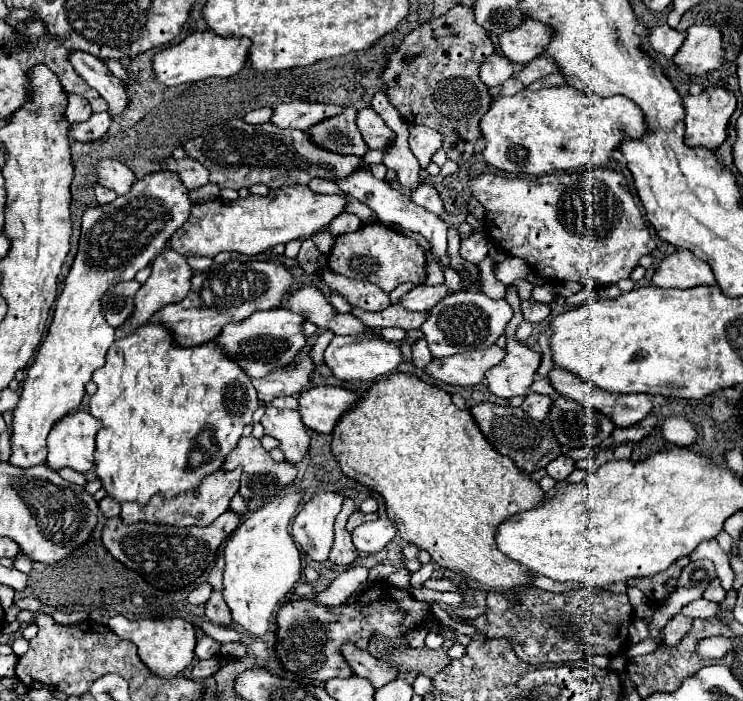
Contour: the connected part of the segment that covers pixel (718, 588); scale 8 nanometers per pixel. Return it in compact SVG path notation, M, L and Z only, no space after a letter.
M714 579L714 581L712 581L712 587L708 587L708 589L704 591L704 599L714 601L714 603L720 603L724 597L726 597L726 591L724 591L724 587L720 585L720 579Z

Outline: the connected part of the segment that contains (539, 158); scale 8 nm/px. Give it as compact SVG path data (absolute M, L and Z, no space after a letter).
M570 85L542 87L538 91L522 89L512 97L494 99L488 113L482 115L480 131L486 139L486 147L482 155L490 165L502 171L524 173L524 175L544 175L554 171L602 167L608 163L610 153L618 149L624 129L632 137L640 137L646 131L642 111L628 97L620 97L620 95L596 97L592 93L580 91Z

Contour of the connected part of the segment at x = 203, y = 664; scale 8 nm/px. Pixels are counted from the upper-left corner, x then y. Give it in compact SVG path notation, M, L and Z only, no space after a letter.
M206 659L206 661L198 661L192 669L192 679L206 679L212 677L218 669L220 669L220 661L218 659Z

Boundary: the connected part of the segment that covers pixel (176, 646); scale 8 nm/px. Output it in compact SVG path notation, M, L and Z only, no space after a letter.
M116 615L108 621L108 627L126 641L132 641L138 647L140 659L148 665L152 673L158 677L176 677L184 667L188 667L194 659L196 647L196 627L182 617L154 617L154 619L138 619L128 621L122 615Z

